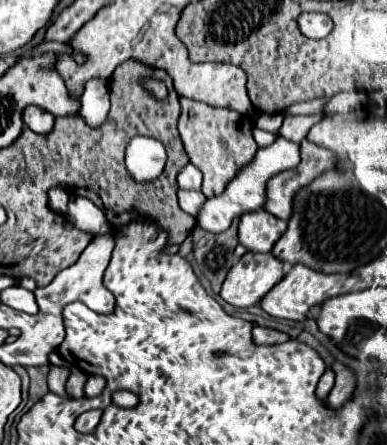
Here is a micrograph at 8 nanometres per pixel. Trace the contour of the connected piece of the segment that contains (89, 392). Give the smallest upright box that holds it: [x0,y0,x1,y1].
[85,376,105,398]

